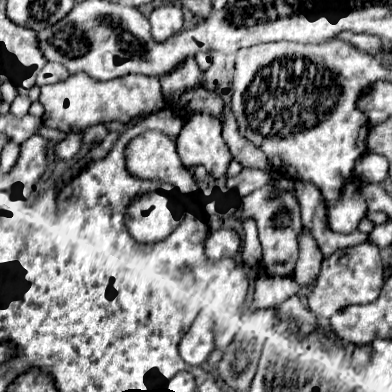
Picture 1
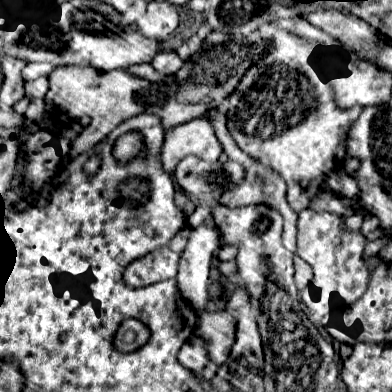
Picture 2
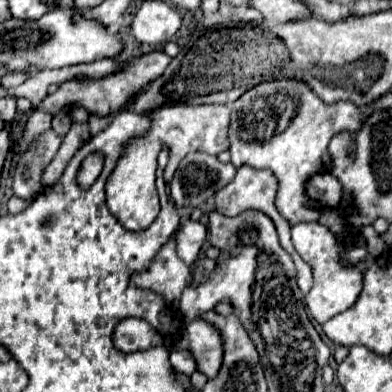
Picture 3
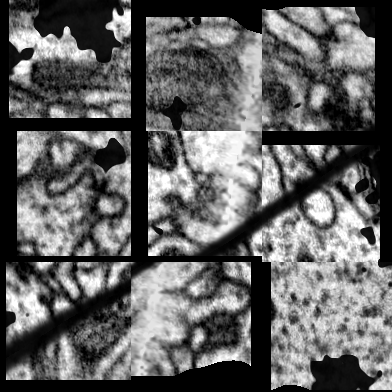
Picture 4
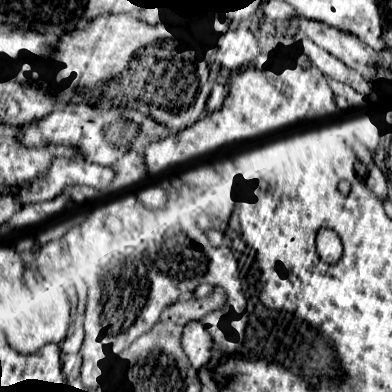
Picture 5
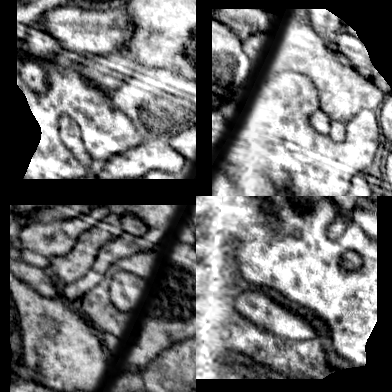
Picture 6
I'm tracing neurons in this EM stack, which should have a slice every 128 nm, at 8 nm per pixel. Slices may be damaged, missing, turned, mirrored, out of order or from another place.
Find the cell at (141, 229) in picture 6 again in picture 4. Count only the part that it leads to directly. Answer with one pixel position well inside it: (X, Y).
(108, 206)

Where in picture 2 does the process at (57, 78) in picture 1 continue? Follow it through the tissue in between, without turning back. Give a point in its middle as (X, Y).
(31, 71)

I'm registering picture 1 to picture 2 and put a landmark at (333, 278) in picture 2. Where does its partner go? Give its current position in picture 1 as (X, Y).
(341, 282)

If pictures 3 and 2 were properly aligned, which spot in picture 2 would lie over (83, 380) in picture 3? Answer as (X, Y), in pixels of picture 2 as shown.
(83, 380)

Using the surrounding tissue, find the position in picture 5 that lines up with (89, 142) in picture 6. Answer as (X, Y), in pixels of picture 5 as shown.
(51, 162)

